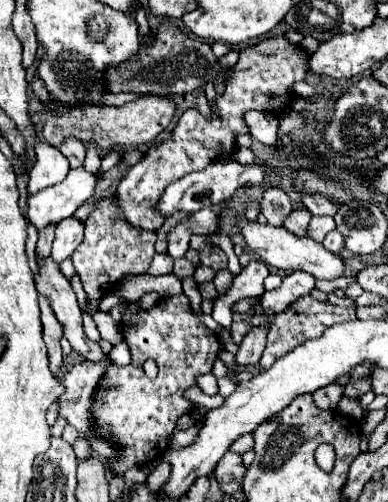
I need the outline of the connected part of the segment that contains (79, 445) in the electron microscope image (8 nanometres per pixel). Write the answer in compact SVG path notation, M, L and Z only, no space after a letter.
M78 436L78 440L74 442L74 454L76 454L76 458L78 458L78 460L86 460L86 458L96 456L96 454L94 454L94 450L90 448L88 440L86 440L86 438L82 438L82 436Z

